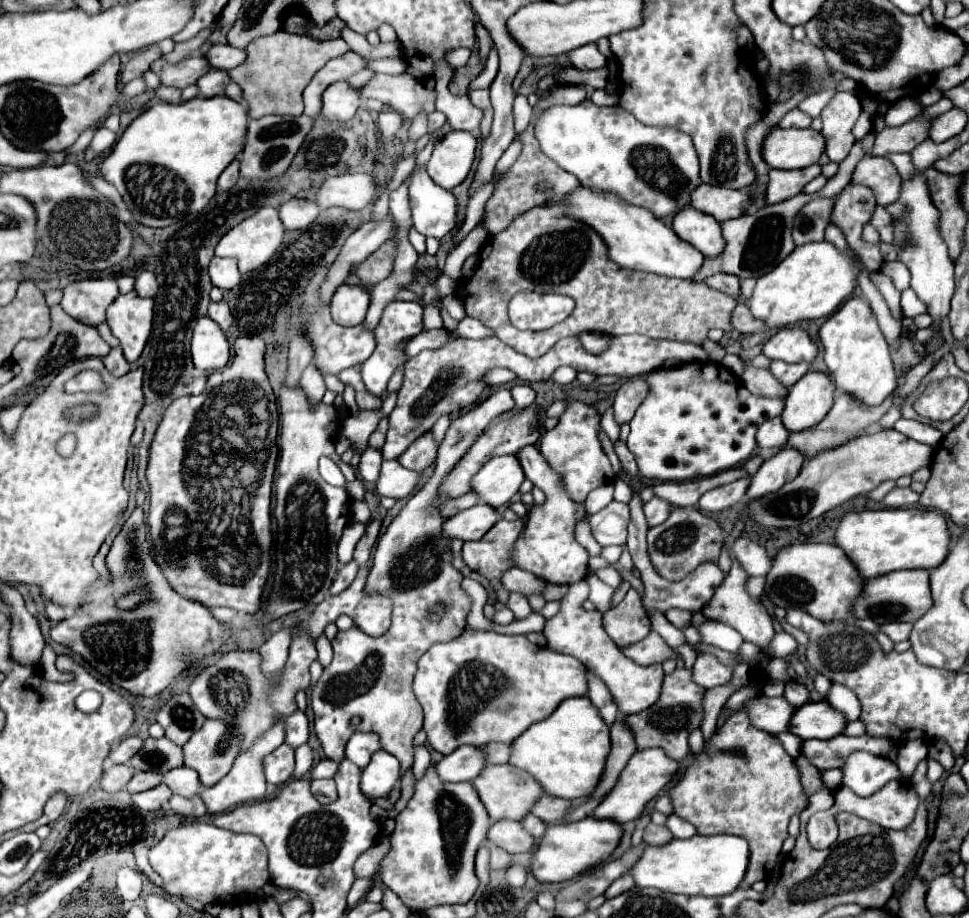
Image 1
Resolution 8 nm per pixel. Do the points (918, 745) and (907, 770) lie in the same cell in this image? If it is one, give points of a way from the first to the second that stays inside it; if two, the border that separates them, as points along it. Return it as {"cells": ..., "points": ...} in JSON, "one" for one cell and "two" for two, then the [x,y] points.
{"cells":"one","points":[[913,757]]}

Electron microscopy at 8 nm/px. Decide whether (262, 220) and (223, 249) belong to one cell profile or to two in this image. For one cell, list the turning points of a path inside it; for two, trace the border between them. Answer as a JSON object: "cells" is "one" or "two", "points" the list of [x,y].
{"cells":"one","points":[[246,238]]}

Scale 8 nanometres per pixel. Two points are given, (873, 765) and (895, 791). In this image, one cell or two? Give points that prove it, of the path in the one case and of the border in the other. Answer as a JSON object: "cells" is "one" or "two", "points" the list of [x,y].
{"cells":"two","points":[[852,792],[861,797],[868,797],[881,790],[888,782],[903,781],[905,779]]}

